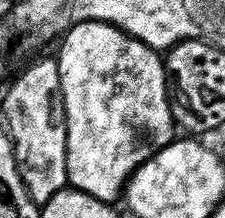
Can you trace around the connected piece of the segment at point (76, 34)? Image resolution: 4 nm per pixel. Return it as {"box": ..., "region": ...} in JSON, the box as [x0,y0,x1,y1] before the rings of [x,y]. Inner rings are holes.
{"box":[56,21,174,202],"region":[[[105,21],[78,23],[60,43],[56,62],[66,115],[68,185],[115,202],[132,172],[174,140],[164,62],[157,50]]]}

